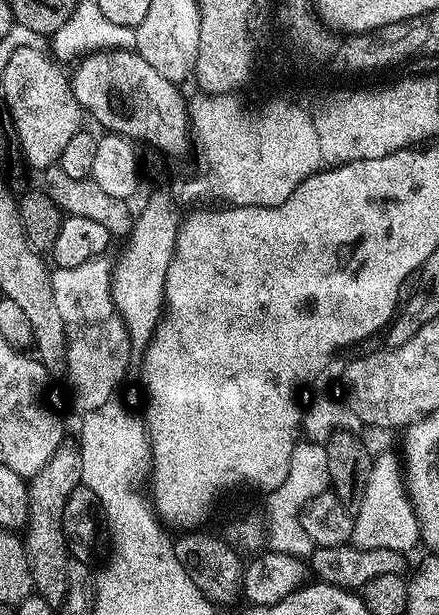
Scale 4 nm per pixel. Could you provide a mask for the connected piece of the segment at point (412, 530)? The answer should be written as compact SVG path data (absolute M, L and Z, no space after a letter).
M394 453L377 454L370 468L368 483L360 507L353 514L353 544L359 549L391 549L409 554L409 549L419 544L420 522L418 511L408 492L408 481L404 476L404 465Z

